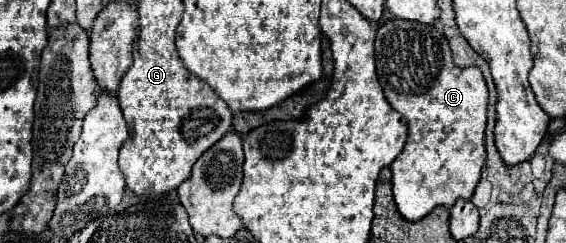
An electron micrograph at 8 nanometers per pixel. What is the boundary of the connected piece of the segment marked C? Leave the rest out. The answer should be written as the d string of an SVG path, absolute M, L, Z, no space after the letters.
M390 19L376 31L376 73L388 103L408 121L406 145L390 165L392 191L400 215L408 221L420 221L438 205L452 207L460 197L470 199L486 163L484 129L488 115L488 87L482 71L478 67L456 67L448 39L434 25Z

